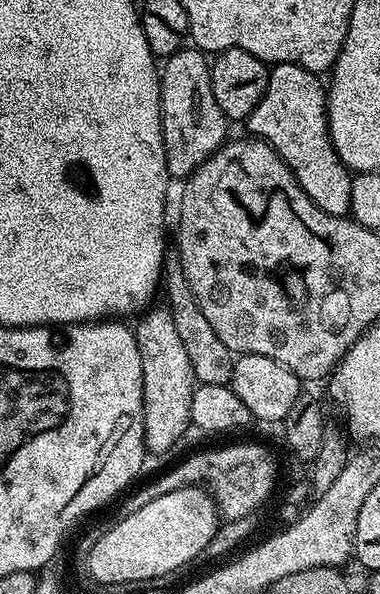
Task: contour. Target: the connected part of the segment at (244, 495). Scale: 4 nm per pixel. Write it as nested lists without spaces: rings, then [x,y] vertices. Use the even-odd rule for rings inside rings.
[[[240,442],[237,446],[220,446],[217,450],[204,450],[201,454],[192,454],[181,466],[163,471],[168,477],[168,492],[174,492],[180,486],[198,486],[208,491],[216,502],[216,509],[228,520],[244,520],[267,500],[272,494],[272,485],[276,482],[276,466],[264,446],[255,446],[252,442]]]

